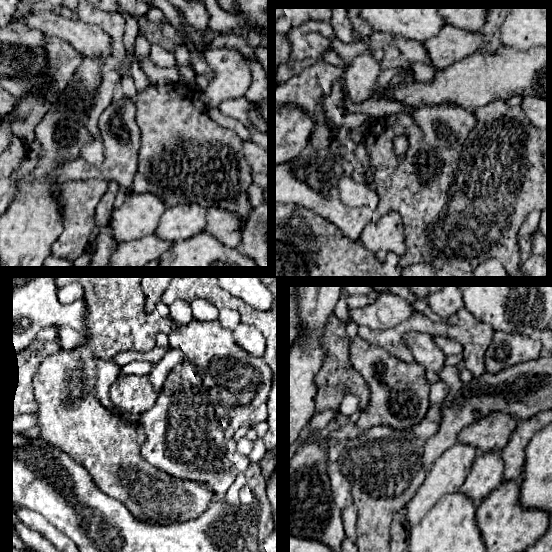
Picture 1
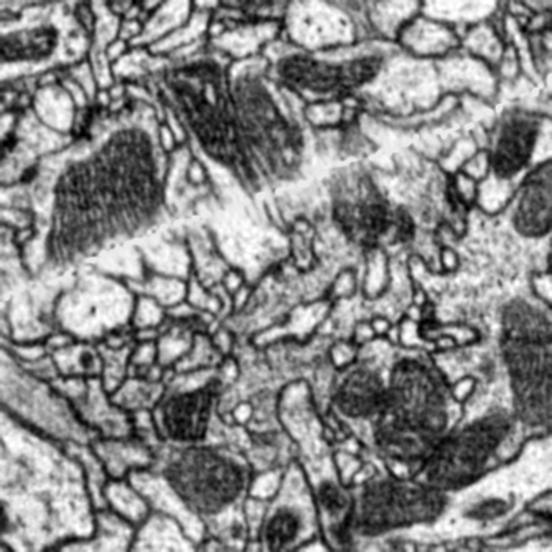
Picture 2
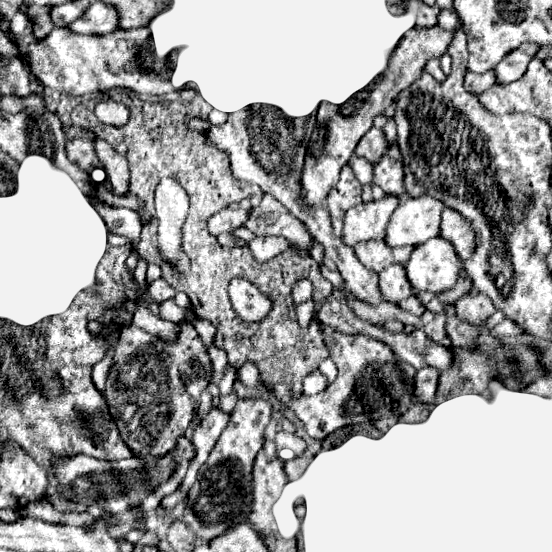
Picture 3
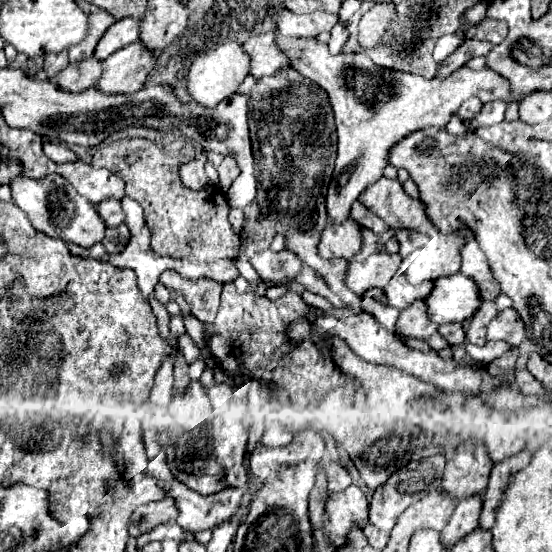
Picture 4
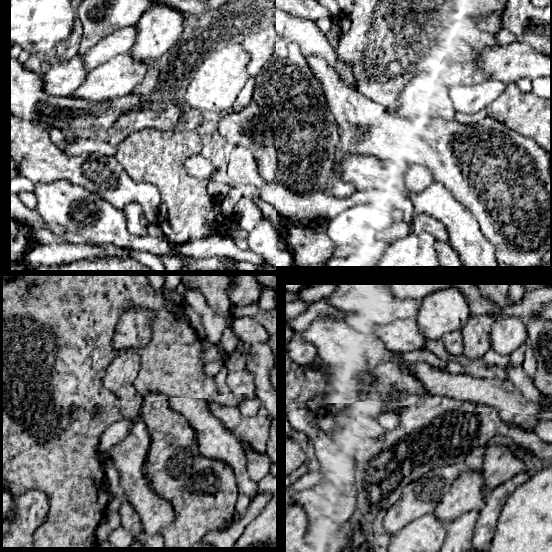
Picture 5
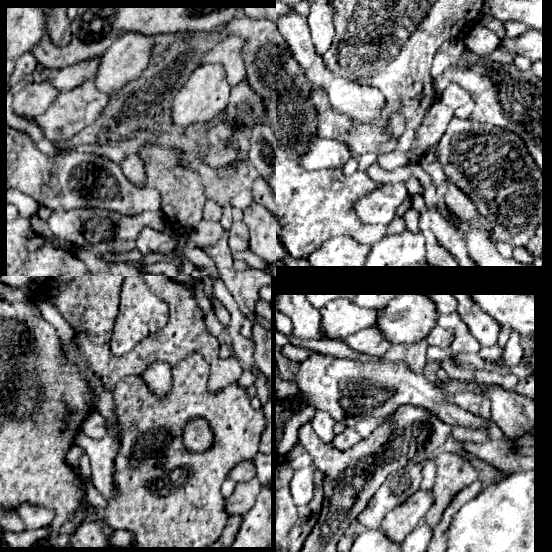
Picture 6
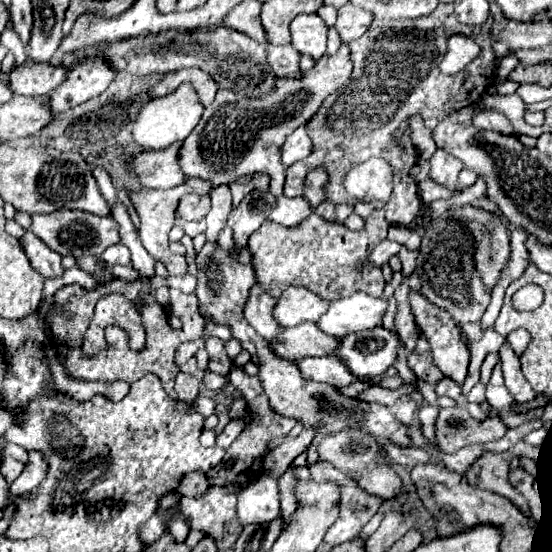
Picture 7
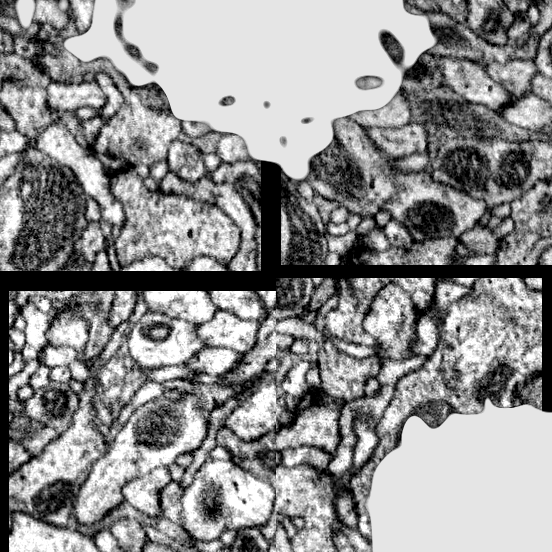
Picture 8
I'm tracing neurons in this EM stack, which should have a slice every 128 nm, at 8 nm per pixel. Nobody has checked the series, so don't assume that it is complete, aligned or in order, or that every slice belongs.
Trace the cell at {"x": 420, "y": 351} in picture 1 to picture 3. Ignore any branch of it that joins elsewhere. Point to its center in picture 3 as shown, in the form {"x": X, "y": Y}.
{"x": 272, "y": 112}

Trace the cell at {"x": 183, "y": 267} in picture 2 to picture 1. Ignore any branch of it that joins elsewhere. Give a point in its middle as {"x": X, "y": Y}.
{"x": 137, "y": 218}

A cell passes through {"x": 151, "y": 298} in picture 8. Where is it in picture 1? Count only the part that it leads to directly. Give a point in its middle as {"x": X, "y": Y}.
{"x": 184, "y": 221}

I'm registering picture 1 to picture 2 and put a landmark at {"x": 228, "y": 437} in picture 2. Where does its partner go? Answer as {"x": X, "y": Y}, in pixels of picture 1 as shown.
{"x": 367, "y": 435}

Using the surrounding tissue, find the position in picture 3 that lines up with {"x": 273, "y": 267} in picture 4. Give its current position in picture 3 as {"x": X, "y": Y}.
{"x": 260, "y": 221}

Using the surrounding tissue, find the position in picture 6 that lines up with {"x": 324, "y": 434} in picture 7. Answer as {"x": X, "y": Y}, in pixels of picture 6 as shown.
{"x": 358, "y": 411}

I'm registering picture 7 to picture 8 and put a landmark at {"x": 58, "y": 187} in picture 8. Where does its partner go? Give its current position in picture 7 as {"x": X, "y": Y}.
{"x": 443, "y": 229}

